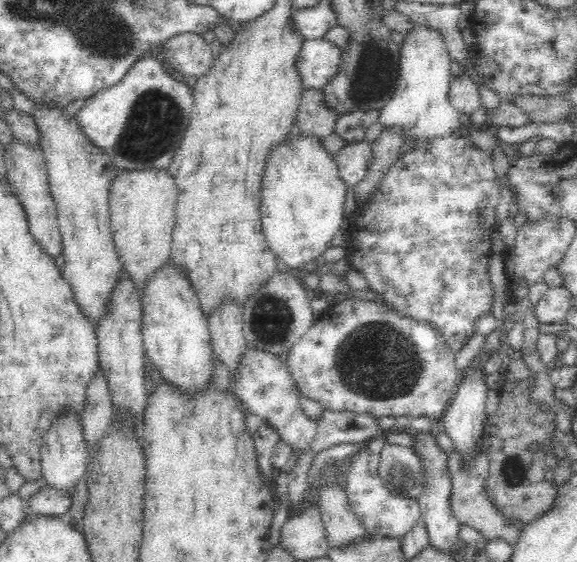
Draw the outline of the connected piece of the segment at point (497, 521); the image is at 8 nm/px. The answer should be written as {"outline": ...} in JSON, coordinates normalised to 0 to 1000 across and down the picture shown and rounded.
{"outline":[[[830,806],[827,813],[811,826],[809,833],[799,835],[790,854],[790,870],[782,879],[782,904],[799,934],[806,932],[823,940],[847,963],[868,957],[875,963],[882,963],[886,968],[896,968],[903,947],[901,940],[880,929],[872,916],[867,916],[839,877],[837,863],[841,852],[847,847],[849,826],[849,819],[844,819],[844,813],[837,806]]]}

